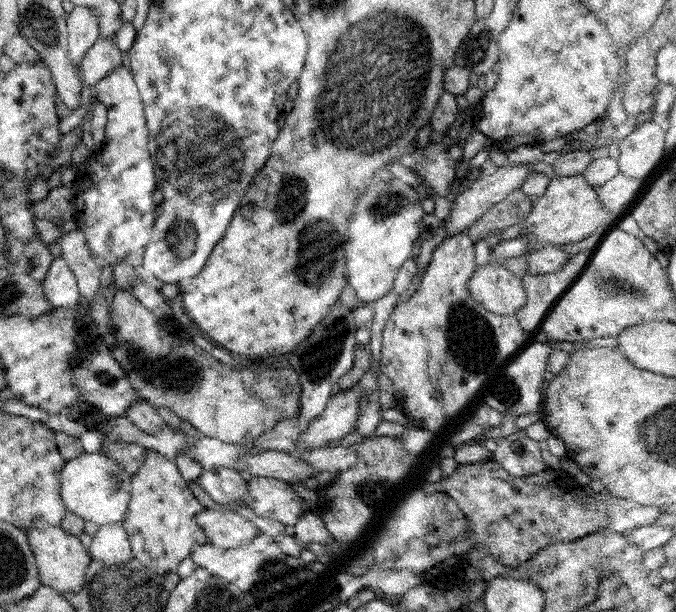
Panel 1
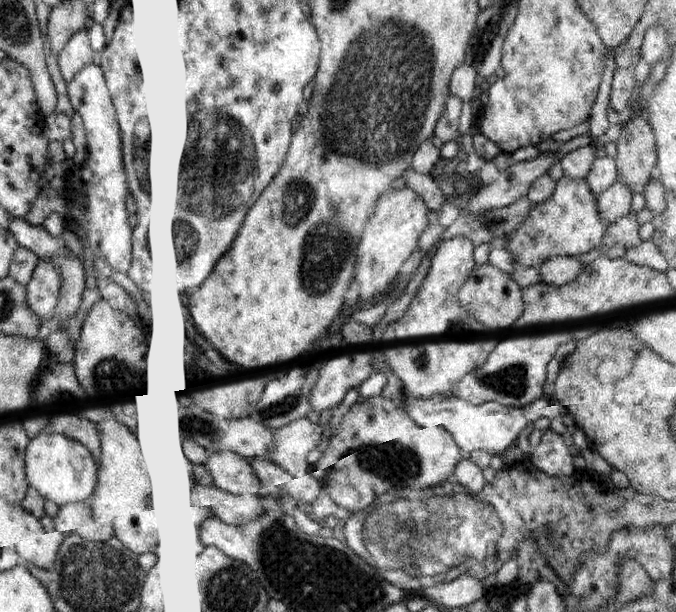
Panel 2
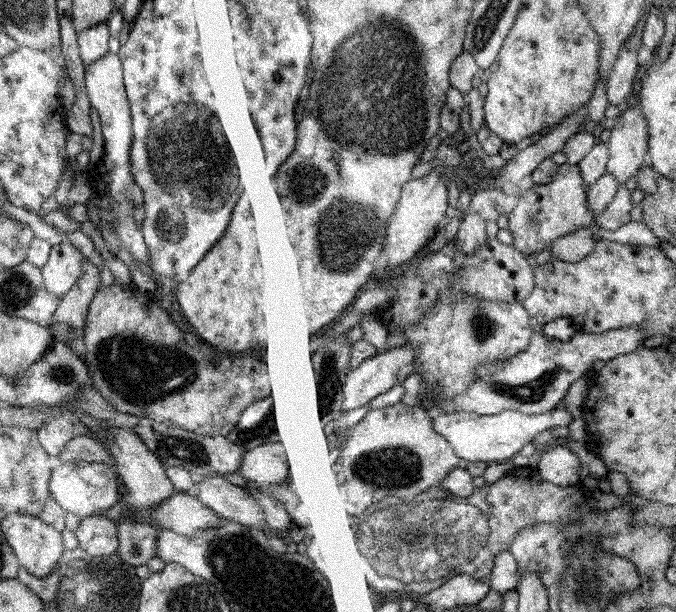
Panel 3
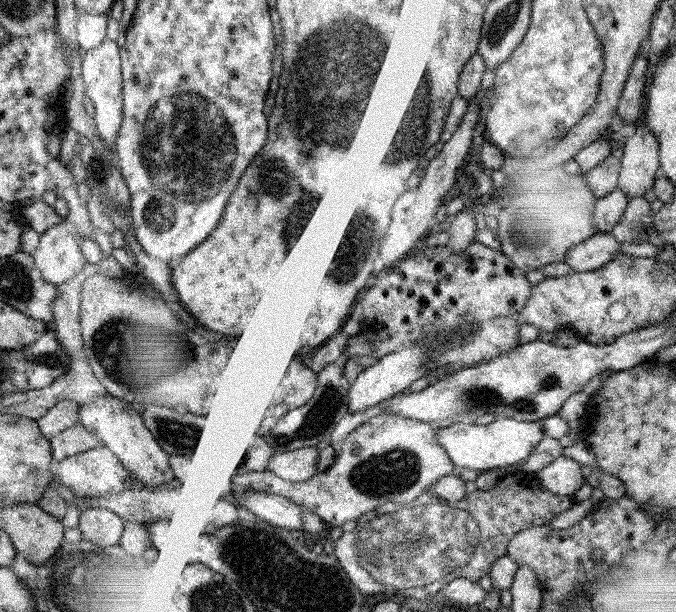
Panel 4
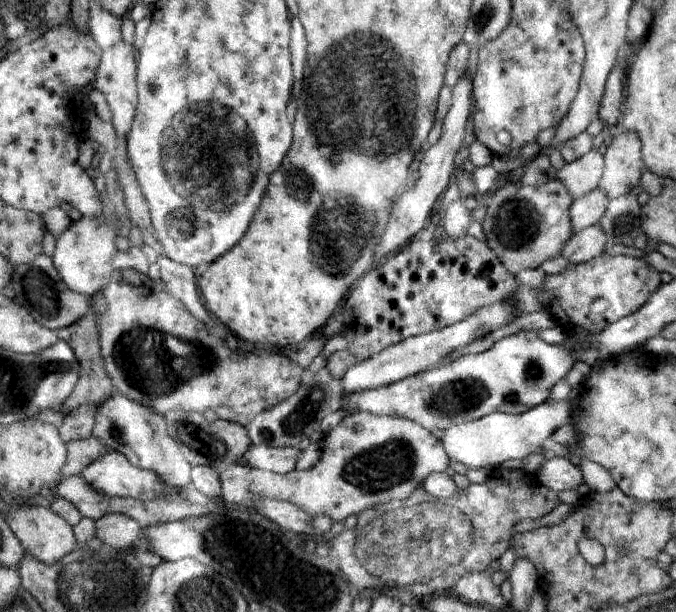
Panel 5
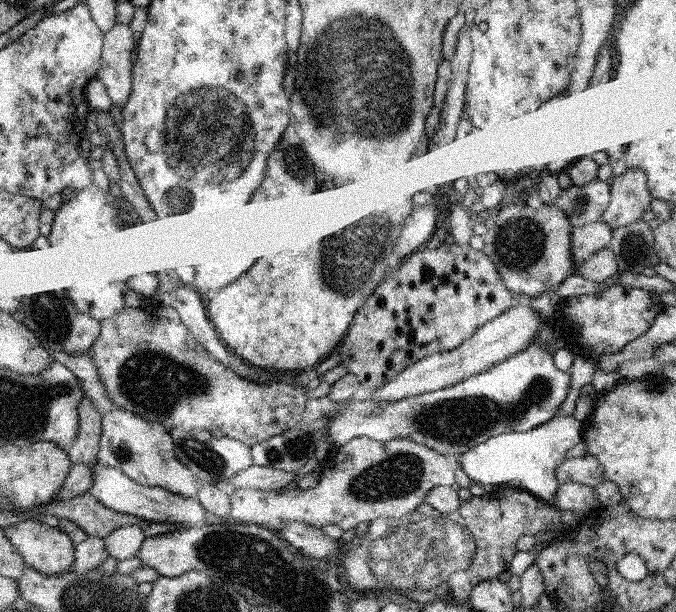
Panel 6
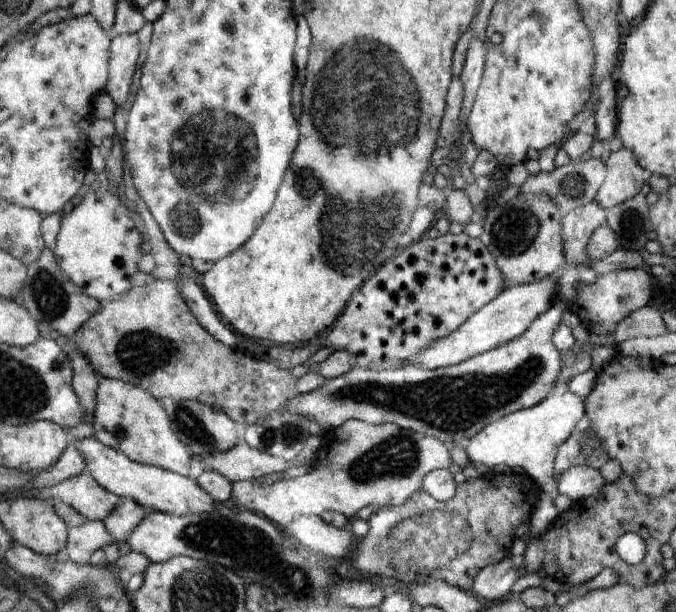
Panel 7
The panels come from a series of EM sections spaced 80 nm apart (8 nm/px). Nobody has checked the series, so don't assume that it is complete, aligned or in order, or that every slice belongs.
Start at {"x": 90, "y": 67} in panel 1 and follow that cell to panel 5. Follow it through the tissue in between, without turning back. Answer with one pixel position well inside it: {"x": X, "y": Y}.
{"x": 106, "y": 27}

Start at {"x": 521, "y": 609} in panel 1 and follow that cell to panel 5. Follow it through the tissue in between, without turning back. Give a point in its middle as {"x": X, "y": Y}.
{"x": 524, "y": 574}

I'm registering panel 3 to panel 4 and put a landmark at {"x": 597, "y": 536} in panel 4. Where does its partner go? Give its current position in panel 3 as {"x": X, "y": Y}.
{"x": 601, "y": 530}

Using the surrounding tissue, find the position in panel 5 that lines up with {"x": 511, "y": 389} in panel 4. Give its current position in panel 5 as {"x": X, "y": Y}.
{"x": 496, "y": 383}

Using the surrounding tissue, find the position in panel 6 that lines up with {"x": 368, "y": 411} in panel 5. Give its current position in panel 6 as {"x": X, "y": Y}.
{"x": 373, "y": 431}

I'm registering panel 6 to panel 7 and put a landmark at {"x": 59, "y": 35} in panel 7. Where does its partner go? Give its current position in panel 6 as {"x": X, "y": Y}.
{"x": 57, "y": 25}

